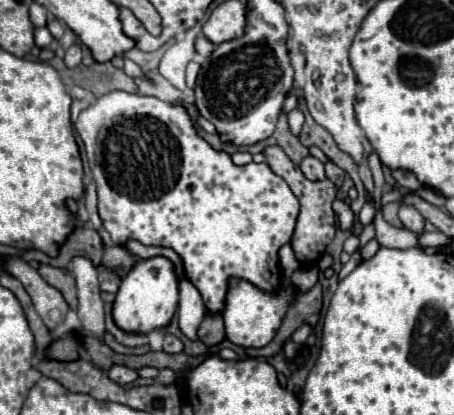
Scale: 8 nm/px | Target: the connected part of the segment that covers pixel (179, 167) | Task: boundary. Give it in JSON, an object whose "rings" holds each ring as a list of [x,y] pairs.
{"rings":[[[111,91],[103,97],[99,97],[93,105],[89,105],[85,111],[81,111],[79,119],[75,121],[75,129],[81,135],[85,149],[93,149],[95,159],[91,161],[91,175],[93,181],[97,185],[97,197],[99,197],[99,217],[103,221],[103,227],[111,233],[111,239],[115,245],[125,243],[127,239],[137,239],[143,245],[161,245],[161,247],[171,247],[181,259],[183,259],[183,267],[185,267],[185,277],[191,279],[191,283],[199,289],[207,309],[211,313],[219,313],[223,309],[225,303],[225,293],[227,293],[227,281],[231,277],[239,277],[245,279],[253,285],[257,285],[263,291],[275,291],[281,285],[281,269],[279,269],[279,259],[277,259],[277,251],[281,245],[289,243],[293,229],[295,229],[295,221],[299,215],[299,201],[293,195],[293,191],[289,189],[289,185],[275,175],[267,163],[249,163],[245,167],[237,167],[233,165],[231,157],[223,151],[213,151],[209,147],[209,143],[205,143],[197,131],[193,129],[193,119],[187,115],[187,111],[179,105],[169,105],[163,103],[155,97],[145,97],[145,95],[137,95],[137,93],[127,93],[127,91]]]}

